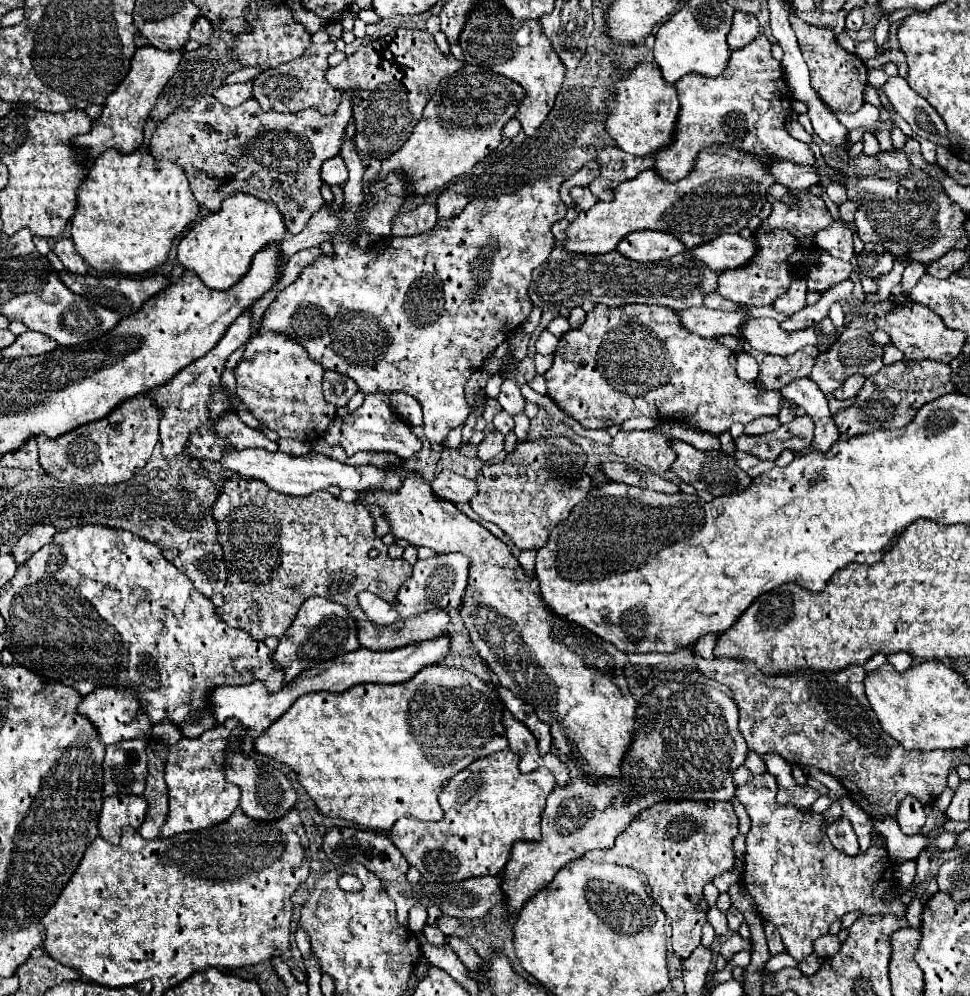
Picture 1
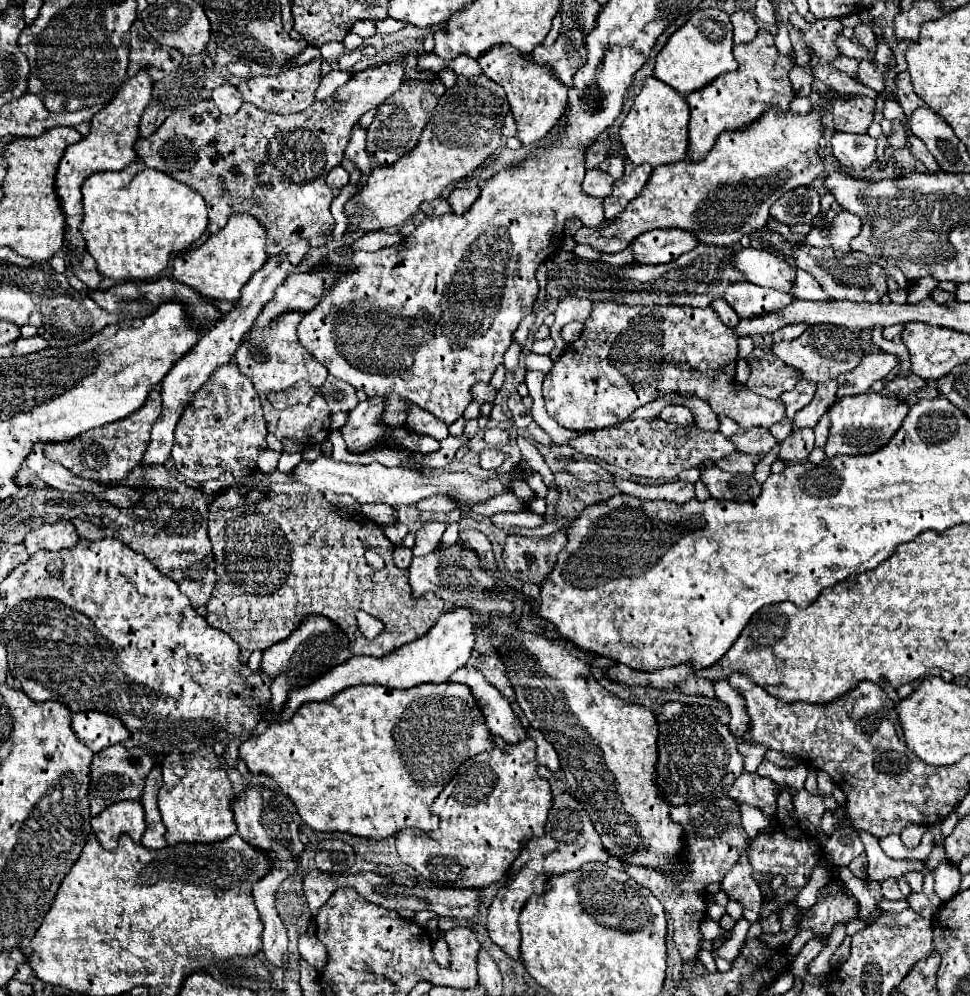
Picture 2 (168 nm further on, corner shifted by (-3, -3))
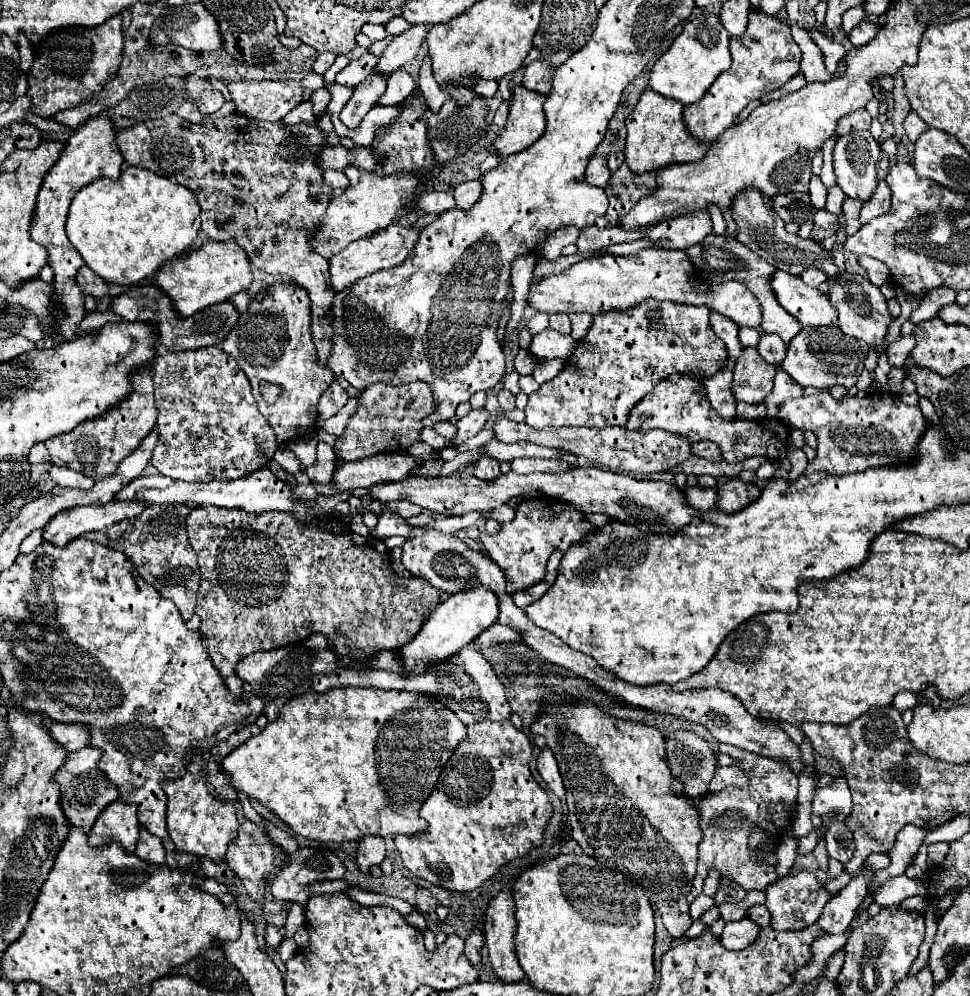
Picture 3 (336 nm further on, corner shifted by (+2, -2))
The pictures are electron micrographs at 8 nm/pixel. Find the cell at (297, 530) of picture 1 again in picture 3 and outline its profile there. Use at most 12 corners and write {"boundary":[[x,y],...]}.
{"boundary":[[189,512],[195,614],[239,658],[321,632],[411,642],[439,590],[373,538],[293,514]]}

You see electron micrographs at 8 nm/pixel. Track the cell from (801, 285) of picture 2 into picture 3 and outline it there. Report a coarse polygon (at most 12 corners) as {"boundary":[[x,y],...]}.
{"boundary":[[819,268],[801,272],[801,280],[809,286],[819,286],[827,274]]}

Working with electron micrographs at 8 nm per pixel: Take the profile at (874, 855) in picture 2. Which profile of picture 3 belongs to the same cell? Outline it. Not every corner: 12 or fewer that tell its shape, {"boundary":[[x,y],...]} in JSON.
{"boundary":[[871,870],[837,892],[817,922],[825,932],[841,934],[865,898]]}

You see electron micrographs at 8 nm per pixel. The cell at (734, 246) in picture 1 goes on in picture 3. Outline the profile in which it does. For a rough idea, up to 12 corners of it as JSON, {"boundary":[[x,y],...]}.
{"boundary":[[777,270],[773,292],[803,326],[837,326],[829,294]]}

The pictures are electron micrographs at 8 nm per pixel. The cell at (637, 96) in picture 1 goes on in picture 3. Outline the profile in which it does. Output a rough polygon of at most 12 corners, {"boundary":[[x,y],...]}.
{"boundary":[[643,92],[627,118],[633,174],[697,162],[683,104]]}

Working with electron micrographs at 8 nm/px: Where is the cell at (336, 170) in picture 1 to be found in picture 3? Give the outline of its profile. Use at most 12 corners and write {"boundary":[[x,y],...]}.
{"boundary":[[323,174],[323,182],[329,188],[349,188],[347,176],[333,174]]}

